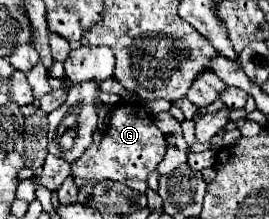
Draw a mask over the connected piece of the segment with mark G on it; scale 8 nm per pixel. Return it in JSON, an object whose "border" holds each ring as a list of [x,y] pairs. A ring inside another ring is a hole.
{"border":[[[116,105],[110,111],[108,125],[102,135],[100,145],[92,145],[74,165],[70,177],[74,179],[76,187],[82,185],[96,185],[100,181],[112,179],[118,183],[128,185],[130,189],[144,193],[148,183],[146,177],[150,171],[158,167],[166,153],[166,135],[156,127],[156,119],[140,105]]]}

